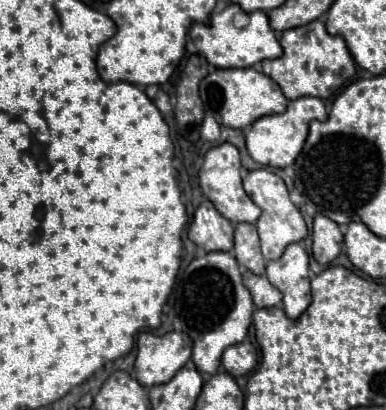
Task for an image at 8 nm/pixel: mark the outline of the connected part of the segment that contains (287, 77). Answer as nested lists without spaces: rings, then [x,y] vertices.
[[[320,20],[286,30],[280,44],[284,54],[274,60],[264,60],[262,72],[282,88],[288,100],[296,100],[300,96],[316,96],[322,100],[332,98],[356,72],[356,64],[346,48],[346,42],[340,36],[330,36]]]

